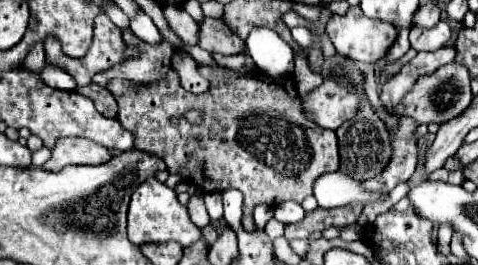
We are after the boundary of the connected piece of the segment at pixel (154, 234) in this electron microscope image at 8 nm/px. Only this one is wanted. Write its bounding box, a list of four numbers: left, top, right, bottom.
[128,177,202,247]

